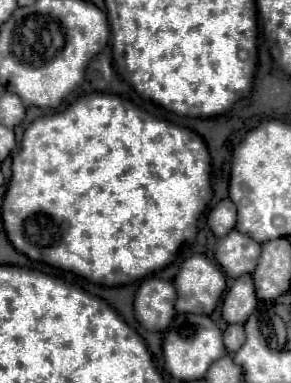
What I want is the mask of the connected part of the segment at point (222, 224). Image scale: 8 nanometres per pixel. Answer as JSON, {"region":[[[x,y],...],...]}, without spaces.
{"region":[[[229,198],[221,200],[207,216],[207,224],[211,228],[211,232],[215,236],[225,236],[225,232],[229,232],[235,226],[235,208],[233,202]]]}

